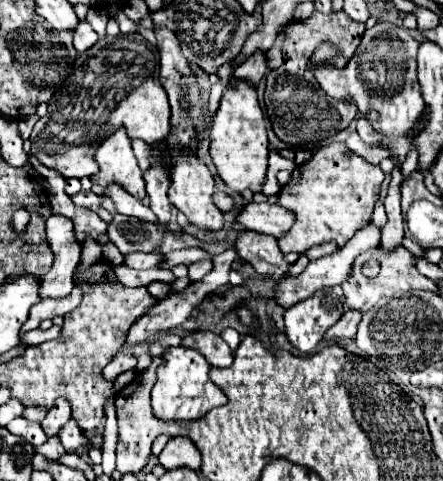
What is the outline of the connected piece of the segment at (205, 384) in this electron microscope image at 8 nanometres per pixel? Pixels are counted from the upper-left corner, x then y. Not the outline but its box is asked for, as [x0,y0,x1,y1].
[151,347,227,421]

